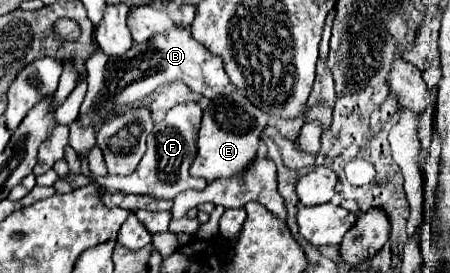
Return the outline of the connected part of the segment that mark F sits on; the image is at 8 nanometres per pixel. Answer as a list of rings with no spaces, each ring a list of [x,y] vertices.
[[[185,102],[173,106],[167,116],[153,126],[151,136],[147,136],[147,152],[143,160],[139,162],[137,170],[131,176],[105,176],[97,178],[101,186],[105,186],[109,192],[121,190],[127,194],[137,194],[137,196],[151,196],[151,198],[161,198],[161,200],[173,200],[179,192],[195,188],[203,190],[207,182],[203,178],[193,178],[189,174],[191,160],[195,160],[195,148],[197,148],[197,134],[199,134],[199,124],[201,124],[201,106],[197,102]]]

